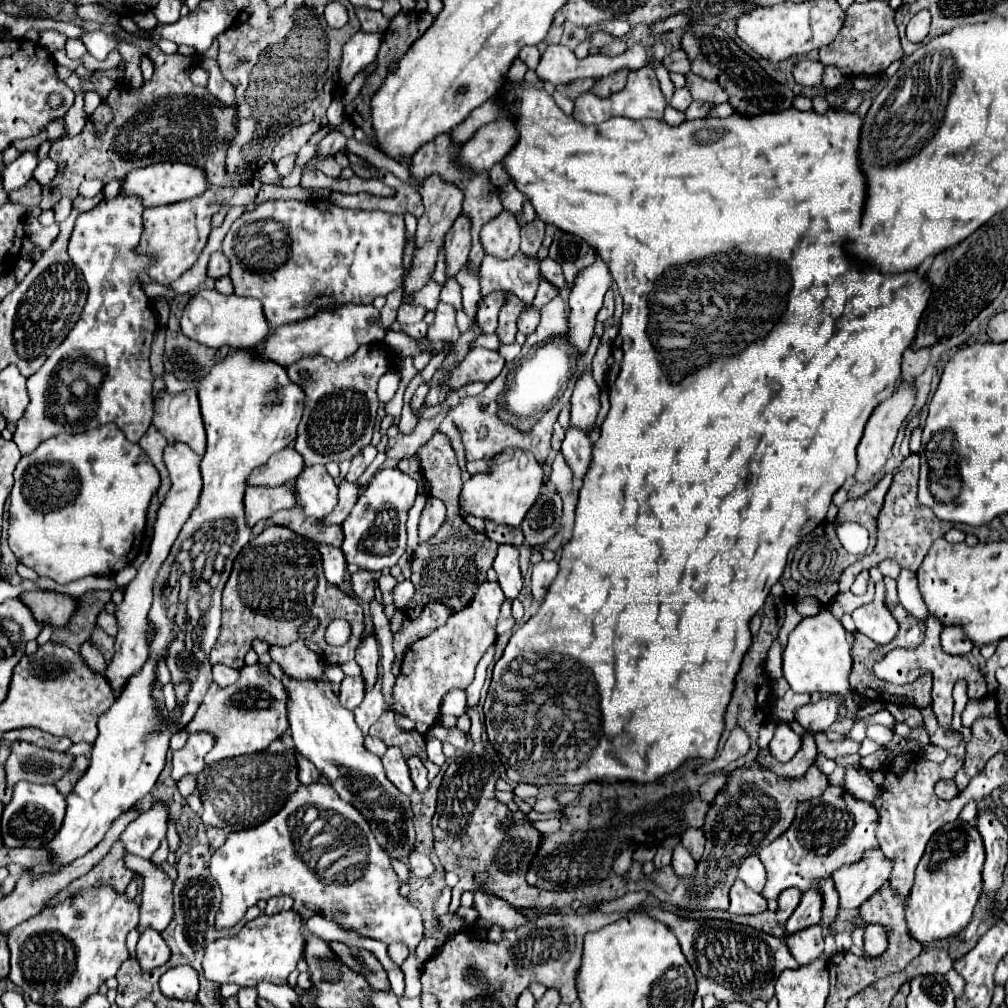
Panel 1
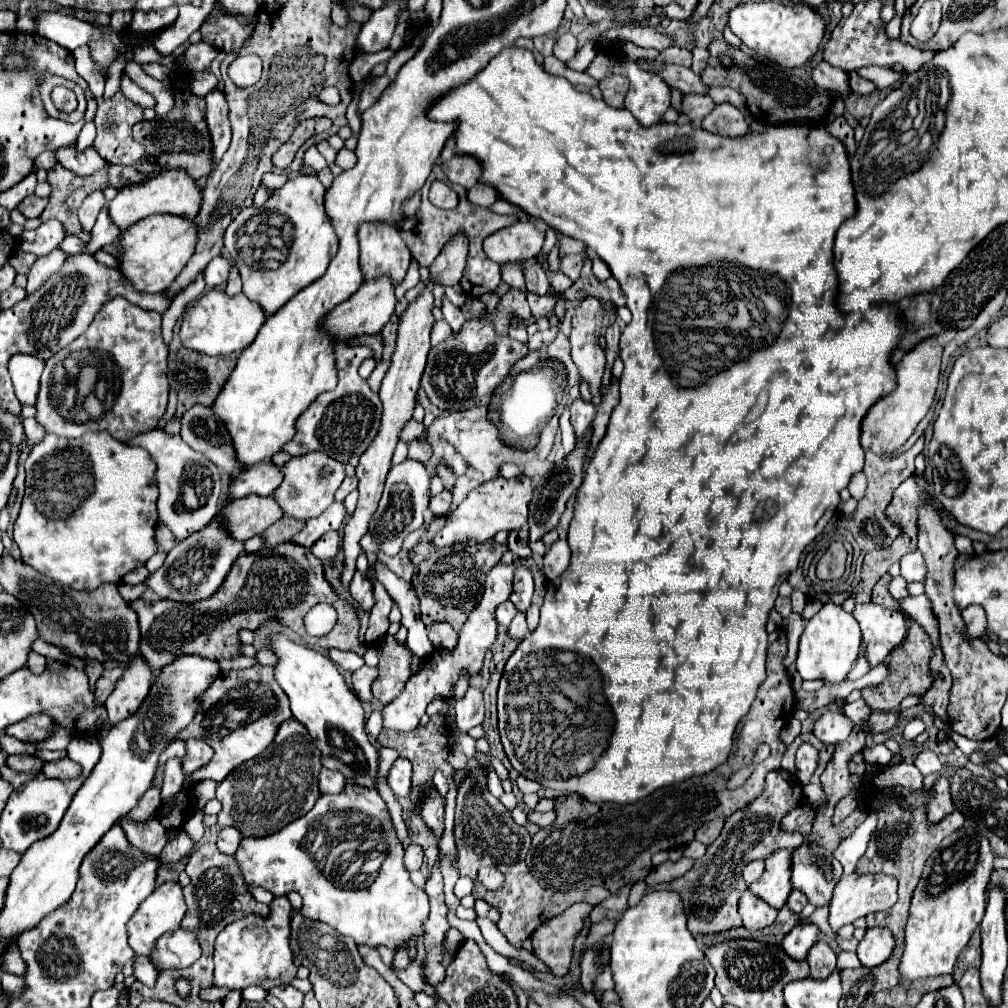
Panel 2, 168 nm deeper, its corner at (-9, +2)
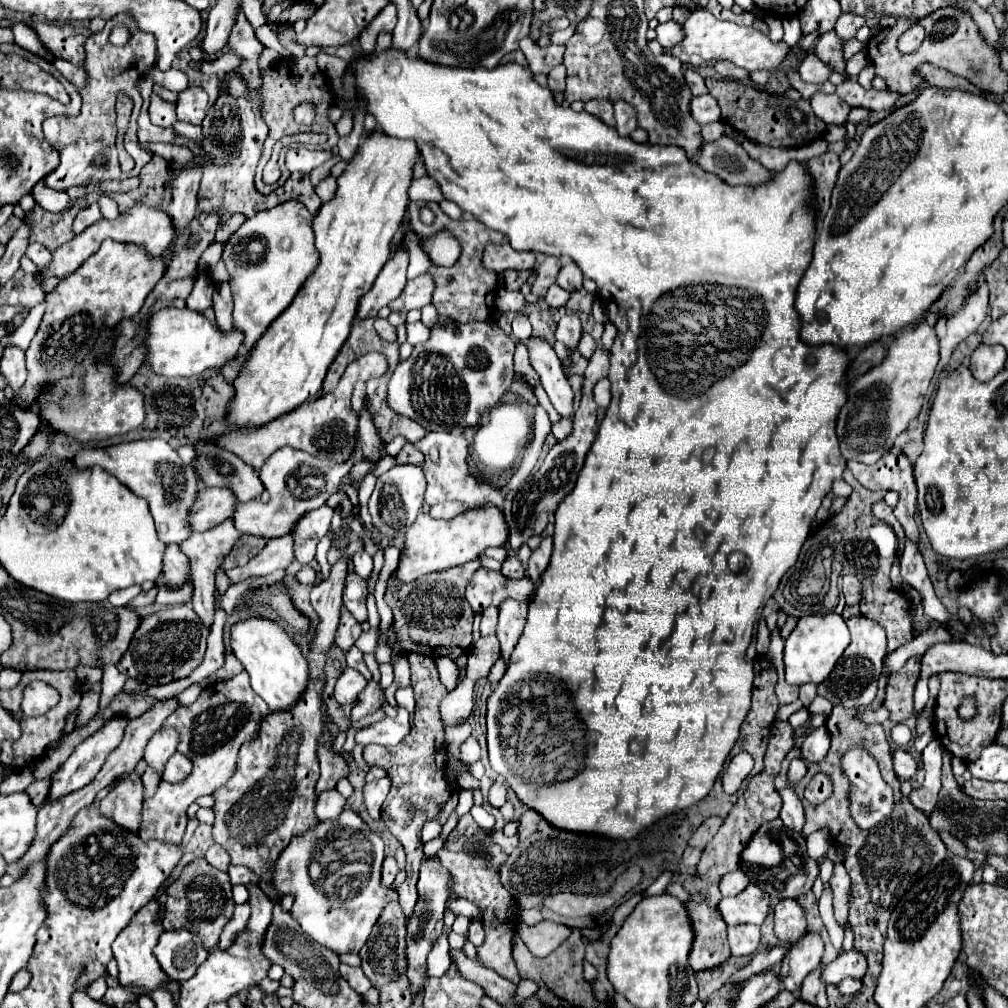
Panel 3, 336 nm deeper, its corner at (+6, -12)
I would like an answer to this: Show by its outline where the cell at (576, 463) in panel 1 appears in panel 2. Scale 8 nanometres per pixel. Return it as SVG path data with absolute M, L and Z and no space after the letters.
M577 396L573 402L571 402L571 424L577 432L577 438L581 438L593 424L593 418L595 418L595 404L591 402L585 402L581 396Z

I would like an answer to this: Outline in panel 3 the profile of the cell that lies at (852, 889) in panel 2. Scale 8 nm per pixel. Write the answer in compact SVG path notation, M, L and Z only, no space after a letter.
M820 932L804 934L782 960L780 980L784 988L790 992L796 992L804 976L818 968L822 954L824 954L824 942L822 942Z

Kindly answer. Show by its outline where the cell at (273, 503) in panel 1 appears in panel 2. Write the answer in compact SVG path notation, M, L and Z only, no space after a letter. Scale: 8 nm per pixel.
M251 494L225 504L219 510L217 520L223 524L223 528L227 528L233 540L245 542L257 534L263 534L281 516L283 512L271 496L263 498Z

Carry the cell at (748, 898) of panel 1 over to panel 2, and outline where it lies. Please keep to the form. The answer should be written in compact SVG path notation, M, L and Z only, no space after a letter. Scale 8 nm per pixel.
M749 890L739 900L739 914L747 930L763 930L771 926L777 918L777 910L753 896Z

